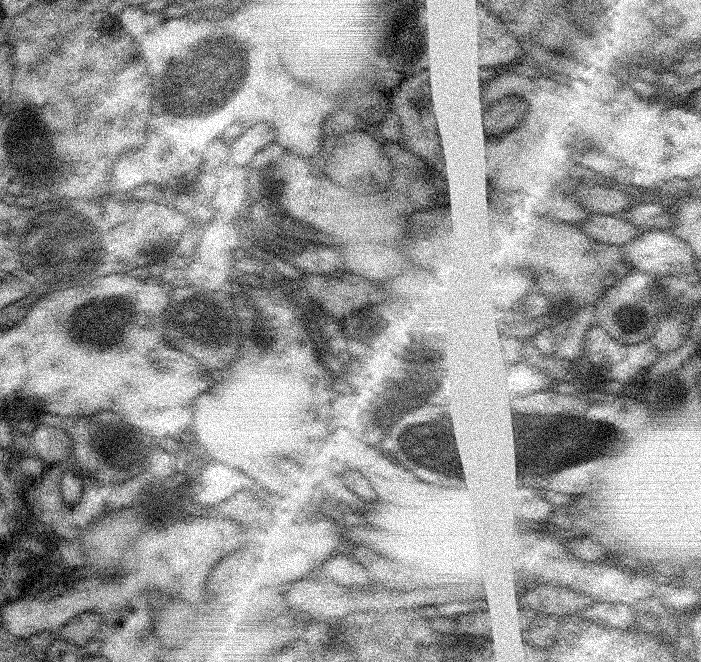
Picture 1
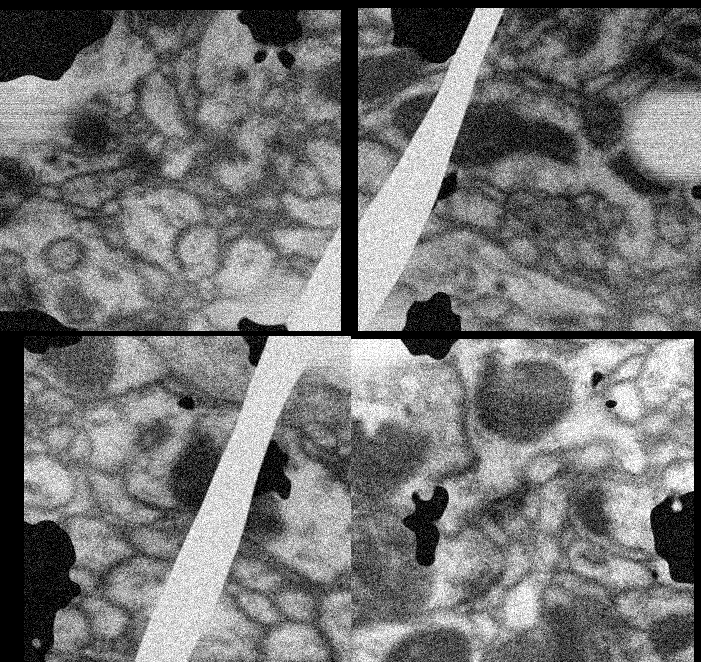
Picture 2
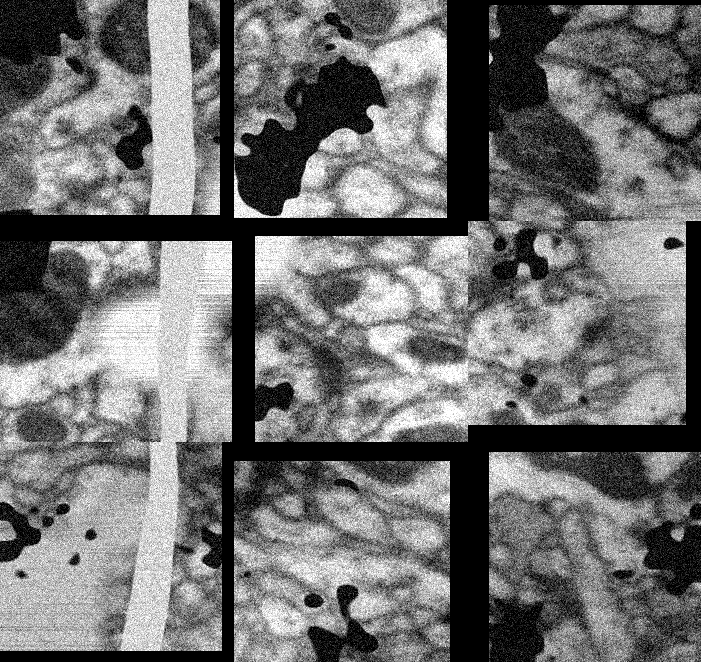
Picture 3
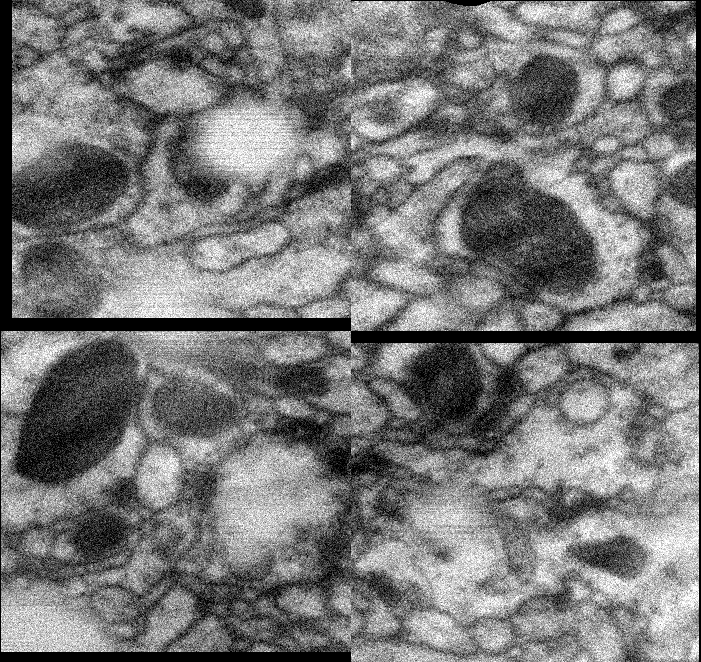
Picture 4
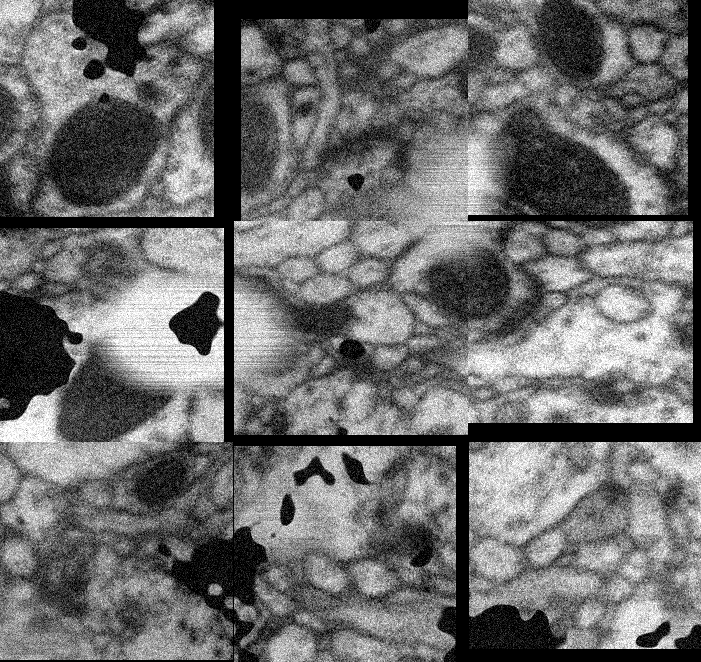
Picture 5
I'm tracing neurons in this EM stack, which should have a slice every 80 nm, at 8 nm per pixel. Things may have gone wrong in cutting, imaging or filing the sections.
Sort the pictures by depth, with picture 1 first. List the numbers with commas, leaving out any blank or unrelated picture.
1, 2, 3, 4, 5

